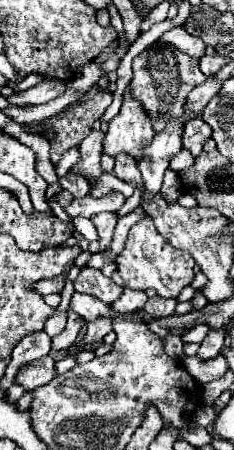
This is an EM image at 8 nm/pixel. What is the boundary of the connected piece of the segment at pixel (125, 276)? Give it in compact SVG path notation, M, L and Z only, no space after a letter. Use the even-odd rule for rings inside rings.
M146 216L130 228L126 246L124 246L122 254L116 258L116 264L118 264L118 272L120 272L126 288L134 288L134 290L152 288L162 298L176 298L180 294L180 290L194 280L196 262L190 254L172 248L166 242L166 238L162 238L156 232L152 218Z

